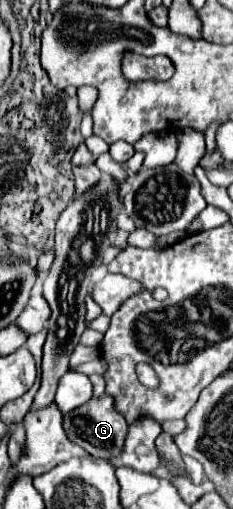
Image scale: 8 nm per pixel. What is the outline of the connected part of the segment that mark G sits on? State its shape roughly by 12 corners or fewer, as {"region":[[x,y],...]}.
{"region":[[107,393],[63,417],[75,445],[117,457],[127,421]]}

